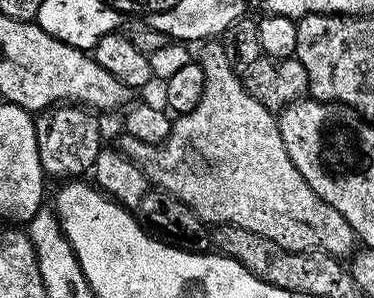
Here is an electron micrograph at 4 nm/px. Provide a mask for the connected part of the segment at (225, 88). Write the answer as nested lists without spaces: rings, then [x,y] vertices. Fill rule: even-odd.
[[[216,41],[209,42],[207,46],[198,55],[202,73],[206,73],[202,101],[198,101],[190,113],[179,116],[173,122],[170,137],[164,142],[143,143],[138,137],[121,134],[119,151],[142,169],[153,188],[178,197],[178,201],[186,204],[197,220],[205,219],[211,225],[250,229],[250,233],[270,237],[274,245],[282,245],[282,249],[287,251],[325,251],[327,255],[337,257],[351,256],[358,247],[356,234],[334,205],[326,205],[326,201],[314,194],[310,185],[306,185],[302,173],[298,173],[286,153],[277,116],[246,93],[243,78],[230,69],[230,60],[226,58],[223,46]]]

